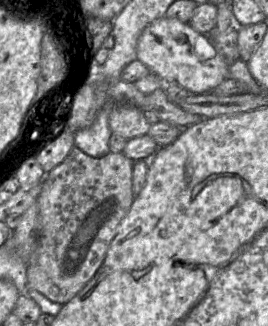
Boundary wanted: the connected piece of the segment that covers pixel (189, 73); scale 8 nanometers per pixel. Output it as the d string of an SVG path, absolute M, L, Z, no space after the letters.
M165 16L154 20L142 32L137 44L137 60L145 64L165 85L180 85L191 94L209 93L229 77L229 66L218 54L208 35L195 31L189 23L182 23L177 19Z

